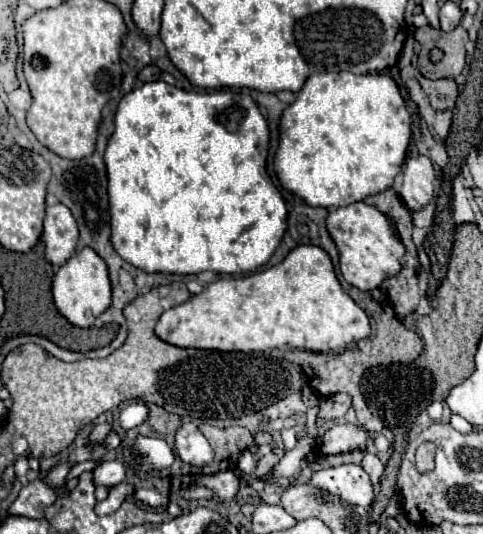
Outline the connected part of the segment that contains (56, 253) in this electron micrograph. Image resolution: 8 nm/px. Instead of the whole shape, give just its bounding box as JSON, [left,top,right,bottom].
[42,204,78,266]

